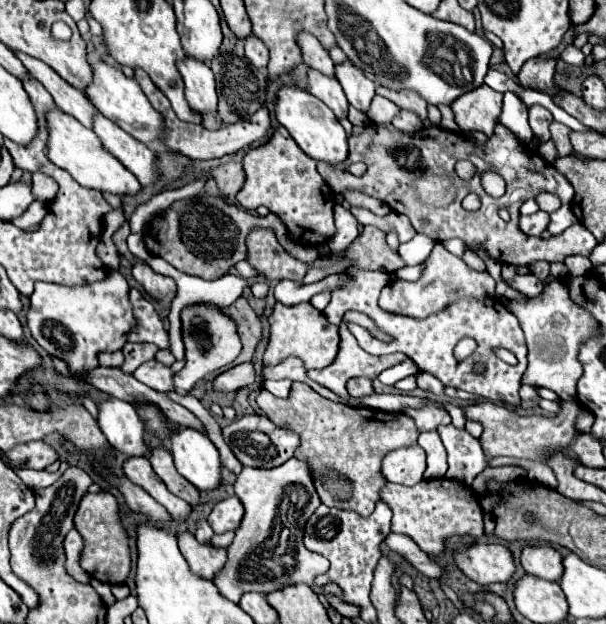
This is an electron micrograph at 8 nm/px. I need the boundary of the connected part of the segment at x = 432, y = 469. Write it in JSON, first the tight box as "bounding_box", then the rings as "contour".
{"bounding_box":[419,431,447,479],"contour":[[[431,431],[421,433],[419,445],[427,453],[425,479],[441,479],[447,473],[447,455],[445,455],[445,447],[441,443],[441,437],[437,433],[431,433]]]}

